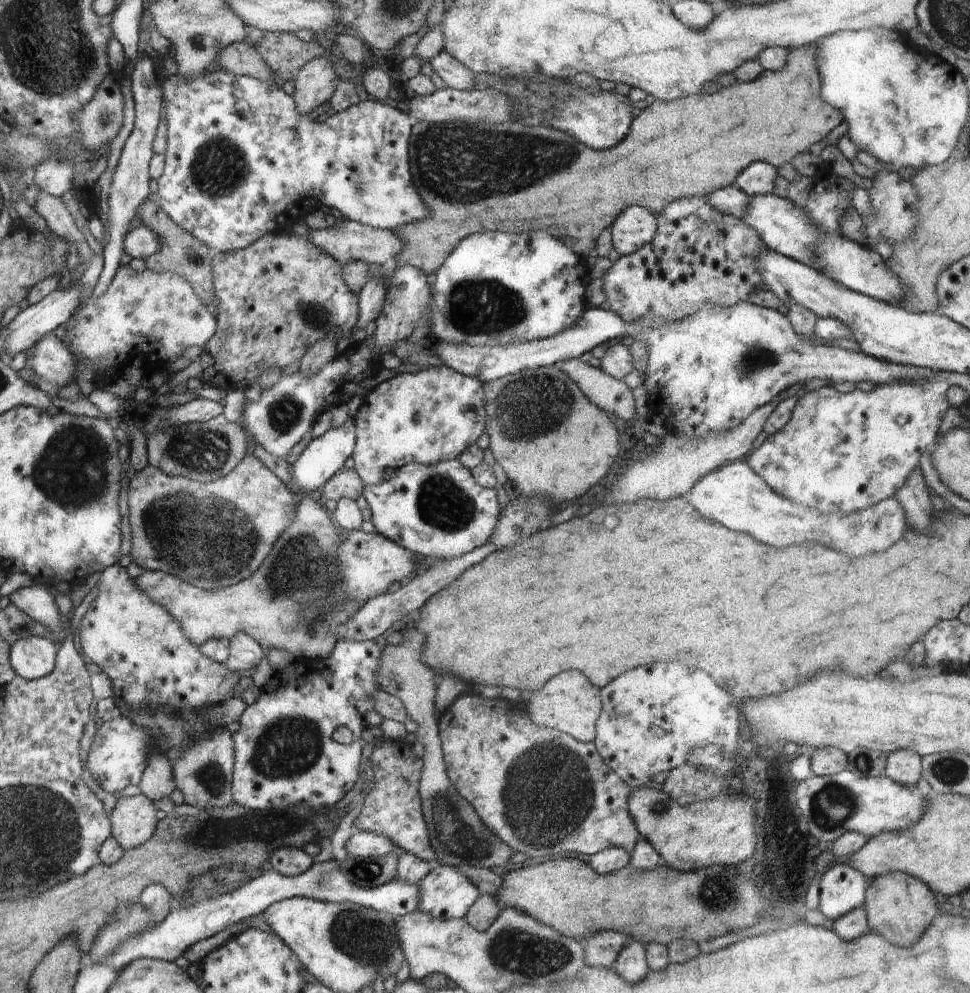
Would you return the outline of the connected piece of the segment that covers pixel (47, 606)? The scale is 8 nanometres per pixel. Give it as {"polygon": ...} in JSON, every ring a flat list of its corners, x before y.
{"polygon":[[36,583,33,587,24,587,9,594,10,600,22,612,36,622,42,623,53,634,54,642,62,635,59,613,50,592,50,587]]}

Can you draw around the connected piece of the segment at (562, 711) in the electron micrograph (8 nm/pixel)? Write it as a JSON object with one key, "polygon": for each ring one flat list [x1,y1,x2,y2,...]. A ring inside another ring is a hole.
{"polygon":[[562,672,562,676,549,680,542,692,532,692,527,704,527,712,538,725,558,729,576,740,593,742,596,738,595,726,602,712,601,687,597,687,582,672]]}

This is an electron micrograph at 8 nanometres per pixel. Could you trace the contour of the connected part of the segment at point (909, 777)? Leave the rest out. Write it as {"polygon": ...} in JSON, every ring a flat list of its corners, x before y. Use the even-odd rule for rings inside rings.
{"polygon":[[906,749,891,752,885,762,885,775,905,787,916,786,921,778,921,756]]}

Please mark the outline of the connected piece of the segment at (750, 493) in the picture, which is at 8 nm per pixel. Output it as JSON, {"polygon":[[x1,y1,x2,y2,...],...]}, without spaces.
{"polygon":[[738,459,722,465,718,469,705,474,697,482,698,484,690,492,690,504,694,508,698,508,702,512,702,516,714,518,730,530,748,532,752,538,756,538,764,544,776,546,776,548,810,542,810,544,822,544,826,548,832,548,832,550,838,550,838,552,844,552,844,554,850,554,850,556,862,556,862,554,868,554,868,552,884,552,894,542,898,542,908,530,906,520,904,520,904,516,906,516,905,508,896,497,881,500,878,504,864,510,849,513,823,513,817,508,810,508,788,500,785,496,779,496,761,476,758,476,757,472,754,472,746,459]]}

